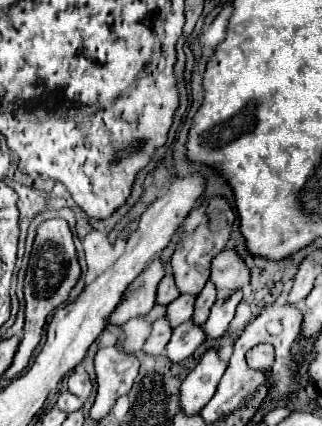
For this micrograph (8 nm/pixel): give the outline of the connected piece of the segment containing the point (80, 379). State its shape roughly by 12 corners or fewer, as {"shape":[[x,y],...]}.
{"shape":[[82,368],[68,378],[68,390],[80,400],[92,392],[90,376]]}

